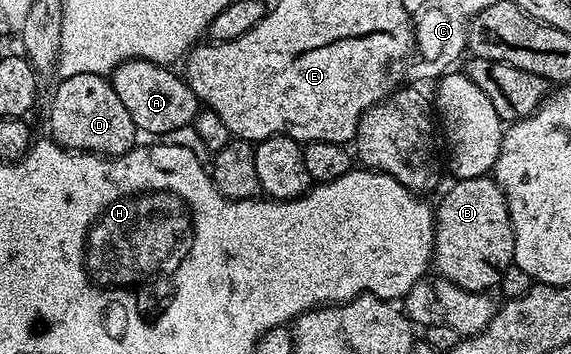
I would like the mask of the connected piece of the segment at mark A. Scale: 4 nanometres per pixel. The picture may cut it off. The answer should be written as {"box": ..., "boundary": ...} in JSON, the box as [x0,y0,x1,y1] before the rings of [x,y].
{"box":[110,57,202,135],"boundary":[[[137,57],[132,61],[122,62],[112,70],[110,80],[114,91],[118,91],[118,99],[122,99],[126,111],[130,111],[130,119],[134,119],[141,134],[163,135],[195,122],[196,114],[202,108],[202,102],[196,92],[188,86],[187,80],[179,72],[178,74],[172,72],[176,71]]]}

